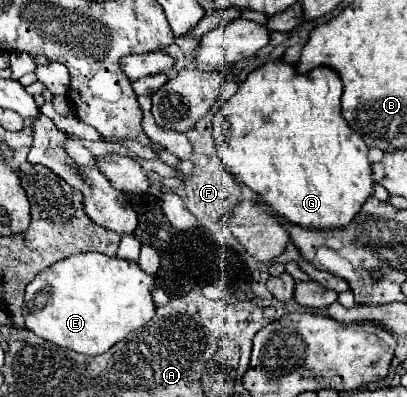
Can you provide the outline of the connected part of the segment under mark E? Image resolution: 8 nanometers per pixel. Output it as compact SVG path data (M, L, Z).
M97 252L69 256L27 284L23 304L25 328L73 352L85 356L103 354L155 316L155 304L151 300L153 284L155 278L147 276L135 262Z

